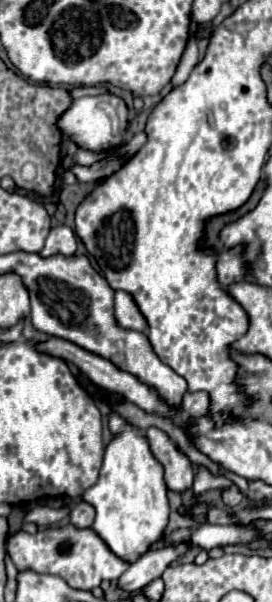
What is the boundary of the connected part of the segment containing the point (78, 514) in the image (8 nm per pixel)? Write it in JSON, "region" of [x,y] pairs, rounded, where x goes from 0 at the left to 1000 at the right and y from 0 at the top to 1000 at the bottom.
{"region":[[[294,834],[265,844],[257,850],[257,867],[279,874],[279,877],[338,877],[338,867],[346,867],[346,844],[316,834]]]}

